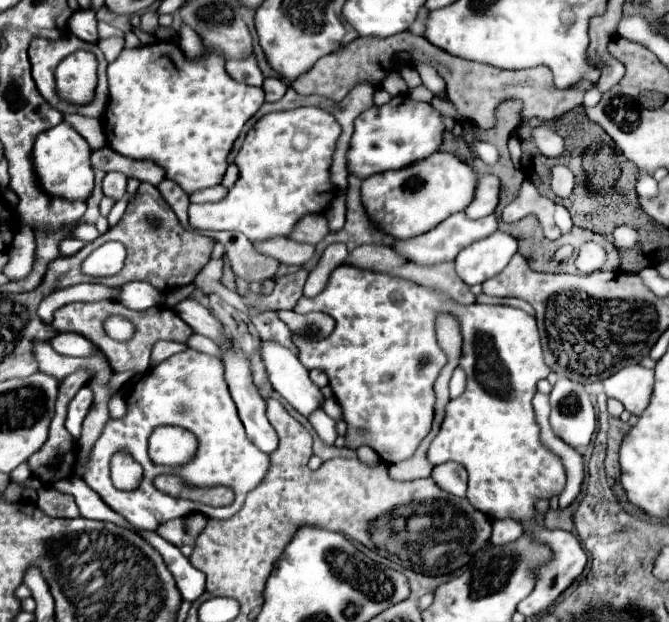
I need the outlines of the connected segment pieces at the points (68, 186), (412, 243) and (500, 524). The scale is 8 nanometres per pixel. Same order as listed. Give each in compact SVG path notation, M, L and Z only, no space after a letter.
M62 121L56 127L40 133L34 143L32 159L40 185L44 185L44 191L70 199L82 199L92 193L94 171L90 165L90 145L70 123Z
M454 213L448 219L444 219L440 225L436 225L434 229L412 237L412 239L404 239L404 241L394 241L394 249L408 261L418 263L418 265L436 265L436 263L446 263L446 261L454 261L456 255L460 253L460 249L472 245L474 241L480 241L488 235L492 235L498 229L498 221L494 215L476 219L476 221L468 221L468 217L464 213Z
M494 519L492 521L492 537L490 543L510 543L512 539L520 537L524 529L514 519Z

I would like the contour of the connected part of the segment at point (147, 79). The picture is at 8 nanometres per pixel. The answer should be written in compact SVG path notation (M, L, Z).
M158 41L134 49L122 49L122 53L108 65L108 91L110 101L104 121L104 133L108 145L132 159L152 159L166 169L166 177L182 185L184 191L218 185L226 171L228 151L242 131L242 125L264 103L264 91L236 83L224 69L224 55L204 45L202 57L188 57L174 41Z

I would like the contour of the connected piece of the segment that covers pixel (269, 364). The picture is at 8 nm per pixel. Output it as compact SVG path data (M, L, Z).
M262 341L262 359L272 387L304 417L322 407L322 391L308 377L308 369L298 357L272 341Z

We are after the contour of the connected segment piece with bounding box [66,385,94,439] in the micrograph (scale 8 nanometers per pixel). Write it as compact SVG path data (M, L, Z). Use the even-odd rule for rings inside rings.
M84 385L68 403L68 415L66 415L66 429L72 433L74 439L80 437L80 425L84 421L84 417L88 415L90 407L94 401L94 393L88 385Z

